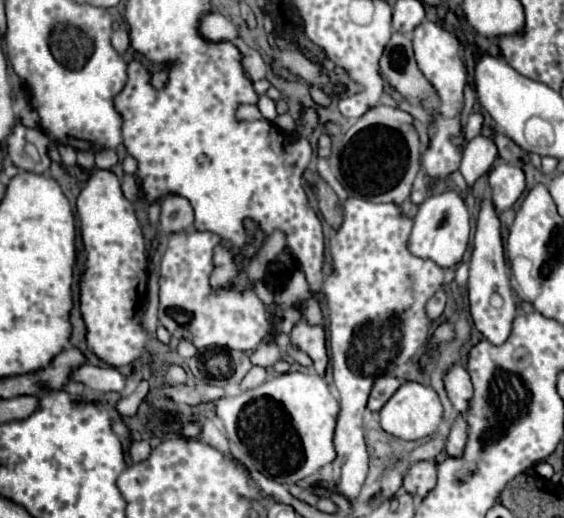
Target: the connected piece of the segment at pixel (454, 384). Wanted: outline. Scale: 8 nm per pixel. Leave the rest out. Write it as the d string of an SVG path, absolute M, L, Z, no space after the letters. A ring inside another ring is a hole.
M455 365L449 369L443 381L453 407L465 415L469 411L469 401L473 399L473 383L469 379L467 369L463 365Z

